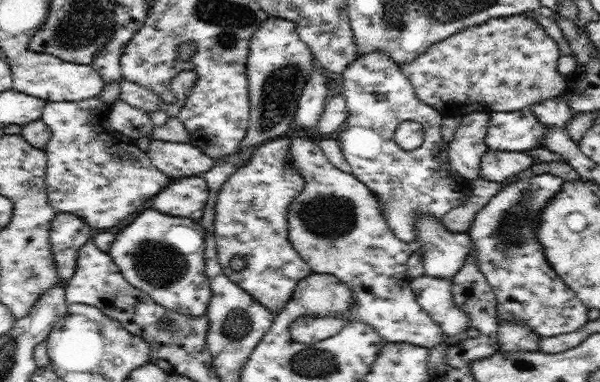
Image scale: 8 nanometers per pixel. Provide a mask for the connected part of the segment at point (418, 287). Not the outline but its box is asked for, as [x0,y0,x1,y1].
[411,275,470,336]

